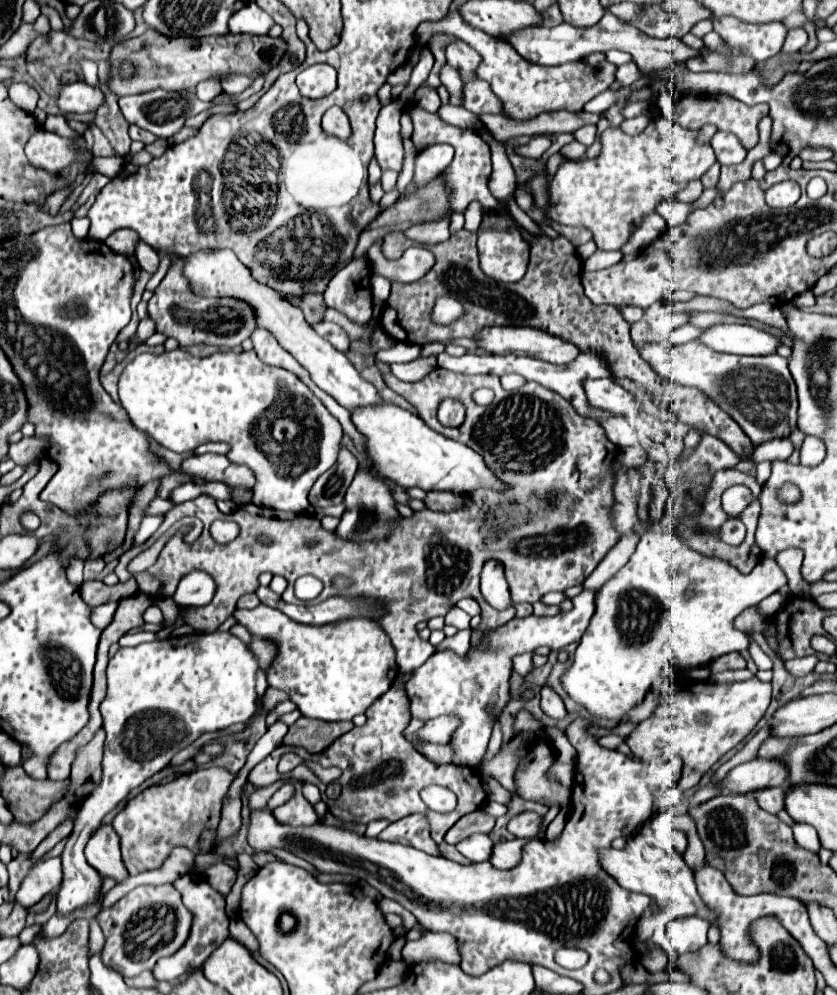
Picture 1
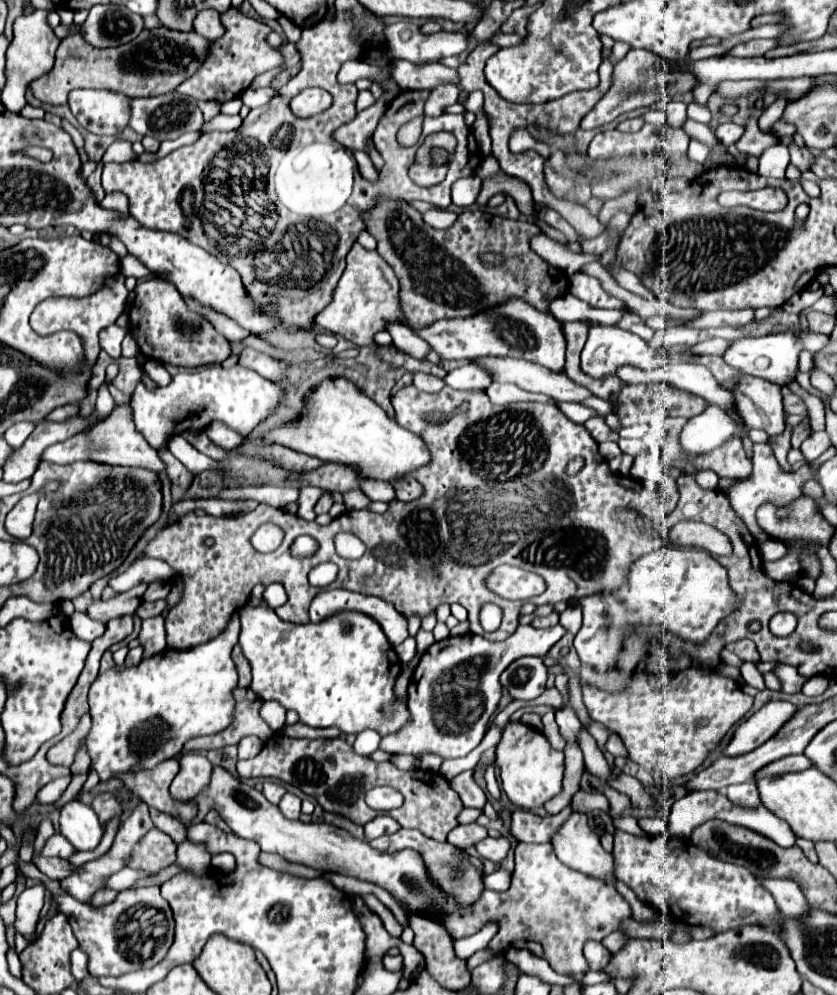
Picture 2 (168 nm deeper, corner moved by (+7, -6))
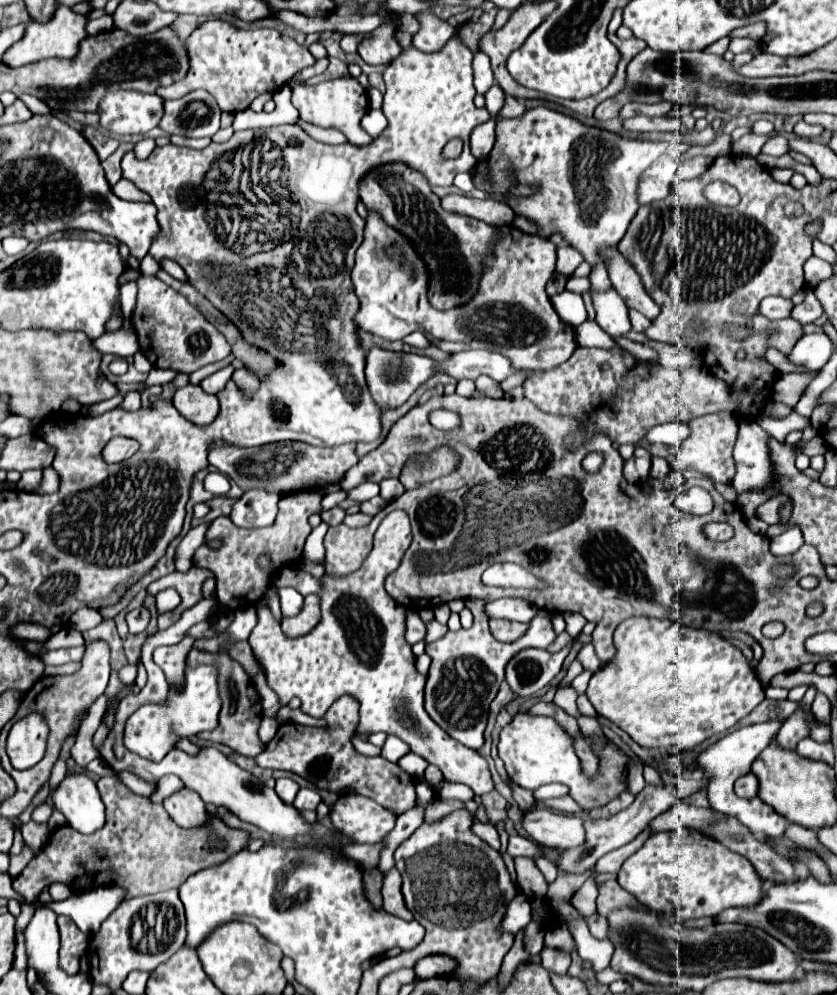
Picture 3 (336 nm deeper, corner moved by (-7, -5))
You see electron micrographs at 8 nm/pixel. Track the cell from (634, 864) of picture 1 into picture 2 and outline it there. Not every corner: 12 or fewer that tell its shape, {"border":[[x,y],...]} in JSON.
{"border":[[568,818],[552,842],[572,870],[614,886],[614,856],[586,826]]}

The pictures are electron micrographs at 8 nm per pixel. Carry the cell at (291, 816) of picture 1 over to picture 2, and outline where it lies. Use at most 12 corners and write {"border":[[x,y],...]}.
{"border":[[284,794],[278,808],[288,820],[300,818],[300,798]]}

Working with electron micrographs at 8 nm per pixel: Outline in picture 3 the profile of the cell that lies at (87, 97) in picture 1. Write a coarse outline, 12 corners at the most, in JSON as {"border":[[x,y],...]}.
{"border":[[108,93],[100,125],[146,135],[164,115],[154,93]]}

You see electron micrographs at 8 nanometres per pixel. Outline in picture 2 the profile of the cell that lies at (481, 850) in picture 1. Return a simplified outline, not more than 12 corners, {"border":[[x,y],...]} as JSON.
{"border":[[484,838],[476,852],[484,860],[502,862],[510,850],[506,838]]}

